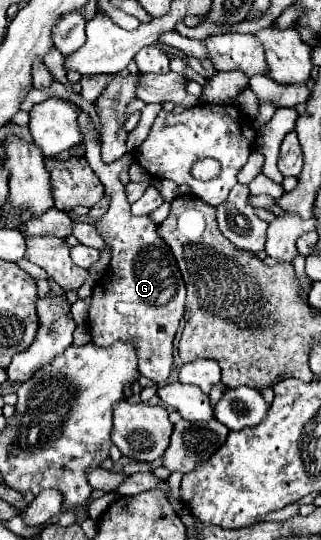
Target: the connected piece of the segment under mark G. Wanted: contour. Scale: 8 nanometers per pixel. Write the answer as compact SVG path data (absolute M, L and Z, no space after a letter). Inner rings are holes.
M80 111L78 121L86 148L84 157L103 183L105 195L112 197L110 209L102 215L96 227L112 249L112 261L92 293L88 311L92 341L100 347L108 347L116 339L136 339L140 375L156 383L164 383L172 369L172 341L184 315L186 287L170 247L158 235L158 225L150 217L134 217L130 211L125 186L119 180L121 172L130 164L130 154L111 164L104 163L100 143L90 137L88 114Z

